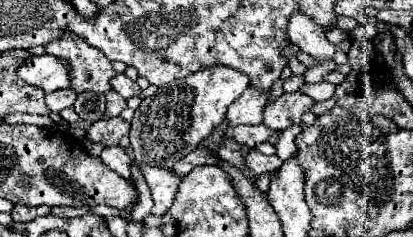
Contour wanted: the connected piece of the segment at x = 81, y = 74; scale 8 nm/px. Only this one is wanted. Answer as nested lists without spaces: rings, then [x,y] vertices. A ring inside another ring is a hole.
[[[65,31],[61,37],[43,45],[43,49],[65,63],[73,91],[109,93],[113,89],[109,81],[117,75],[117,71],[111,67],[111,61],[103,55],[103,51],[89,47],[85,39]]]

